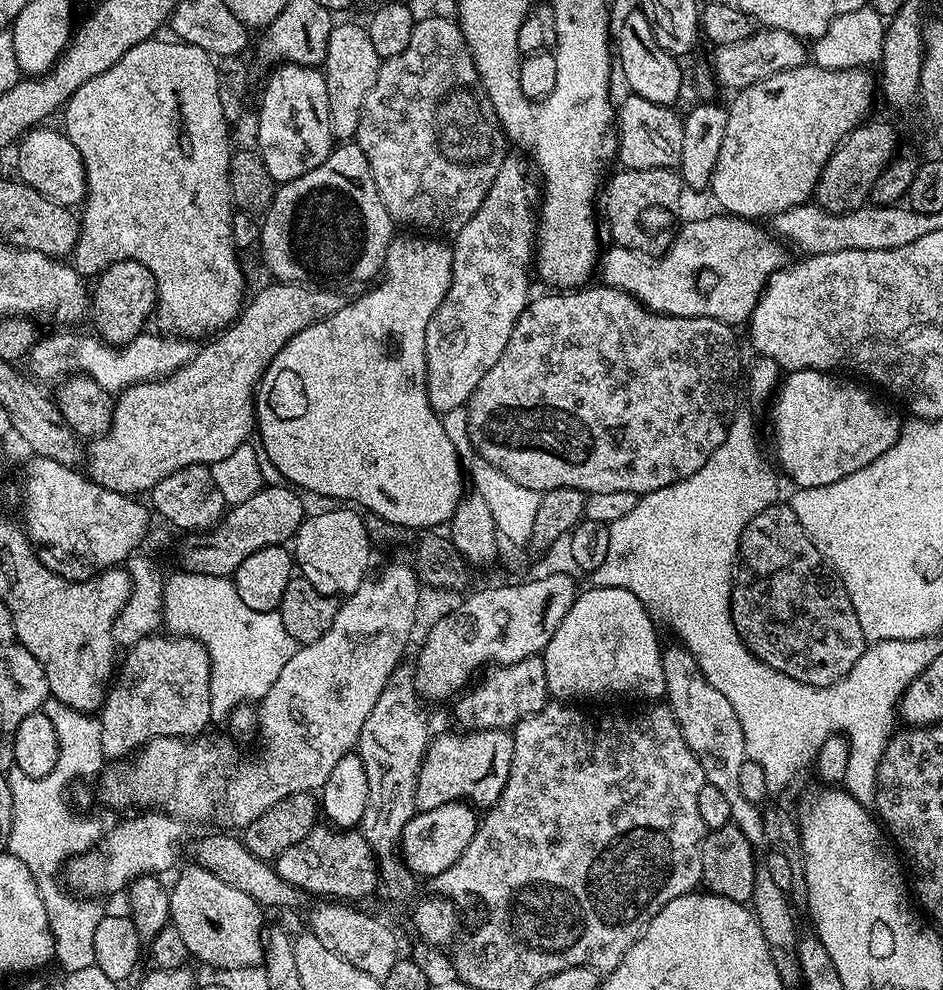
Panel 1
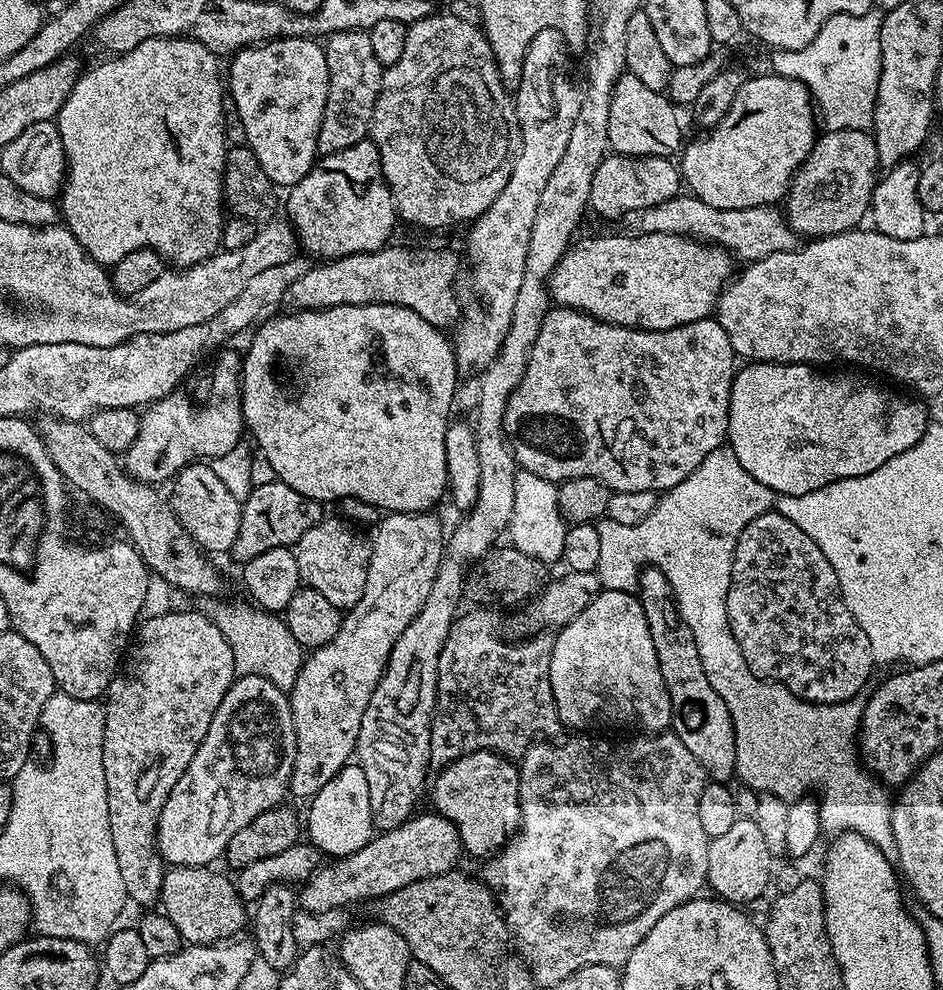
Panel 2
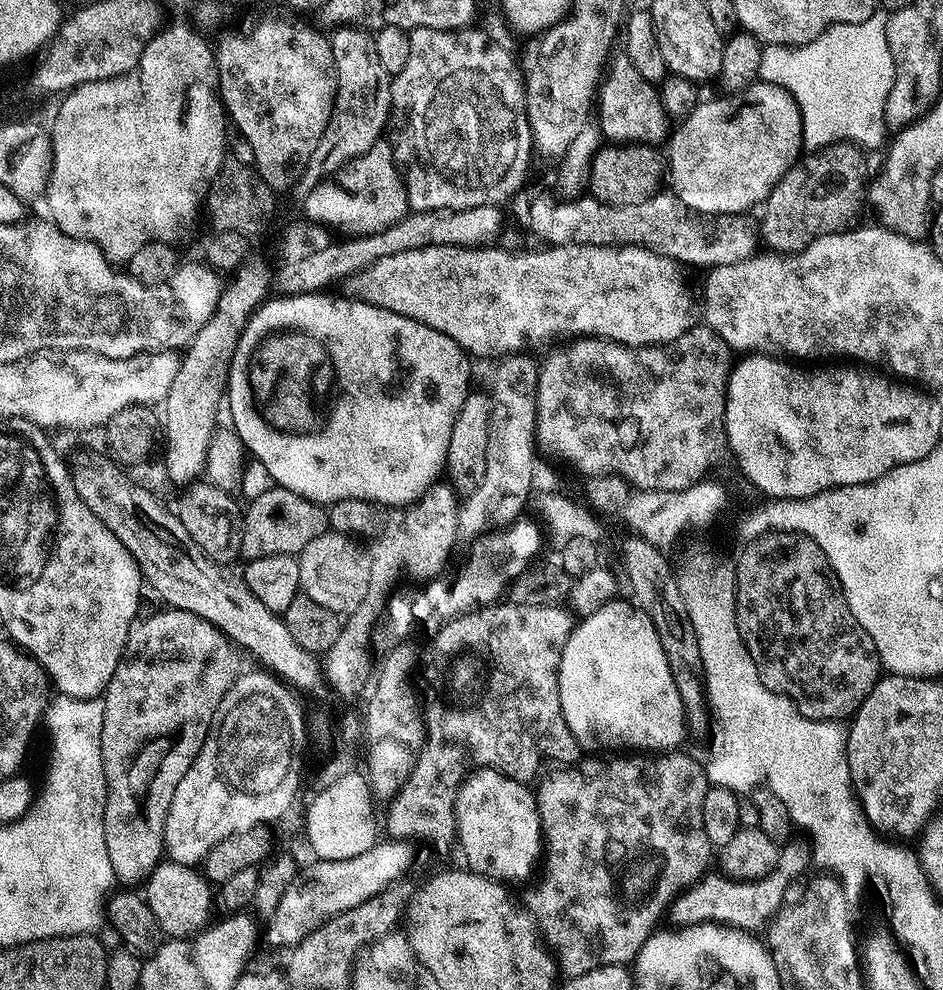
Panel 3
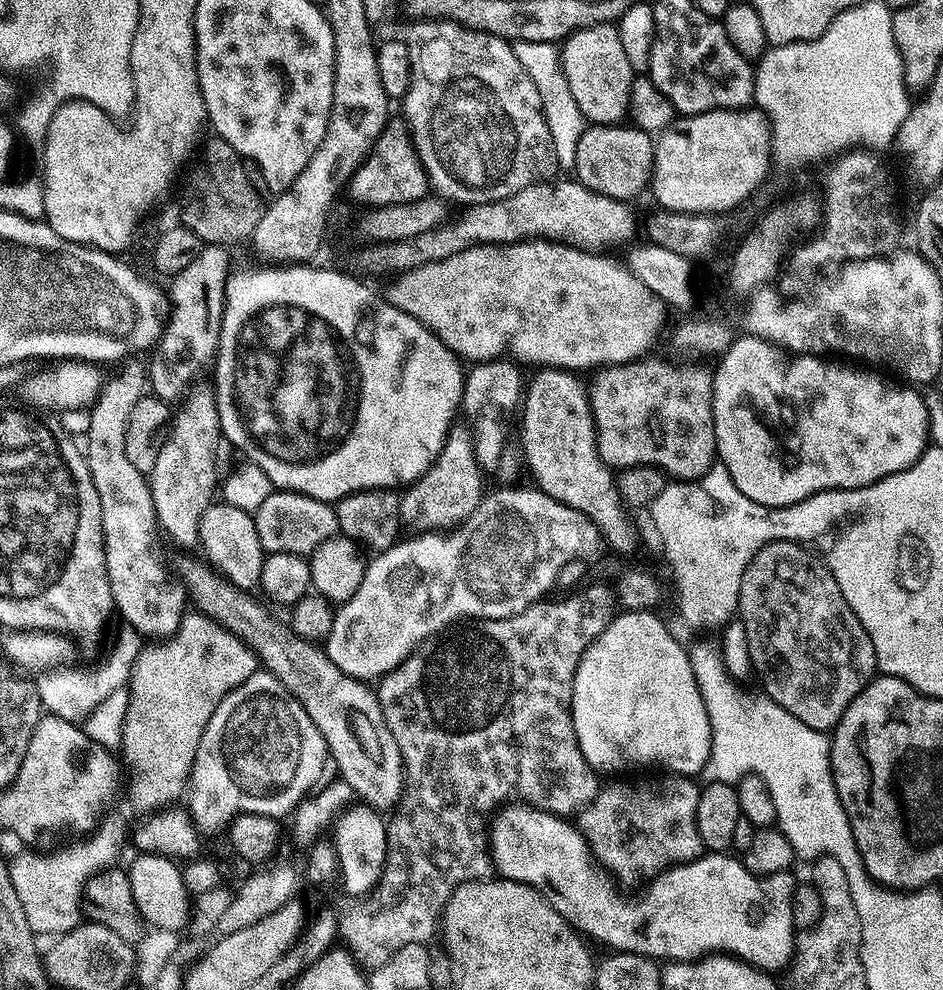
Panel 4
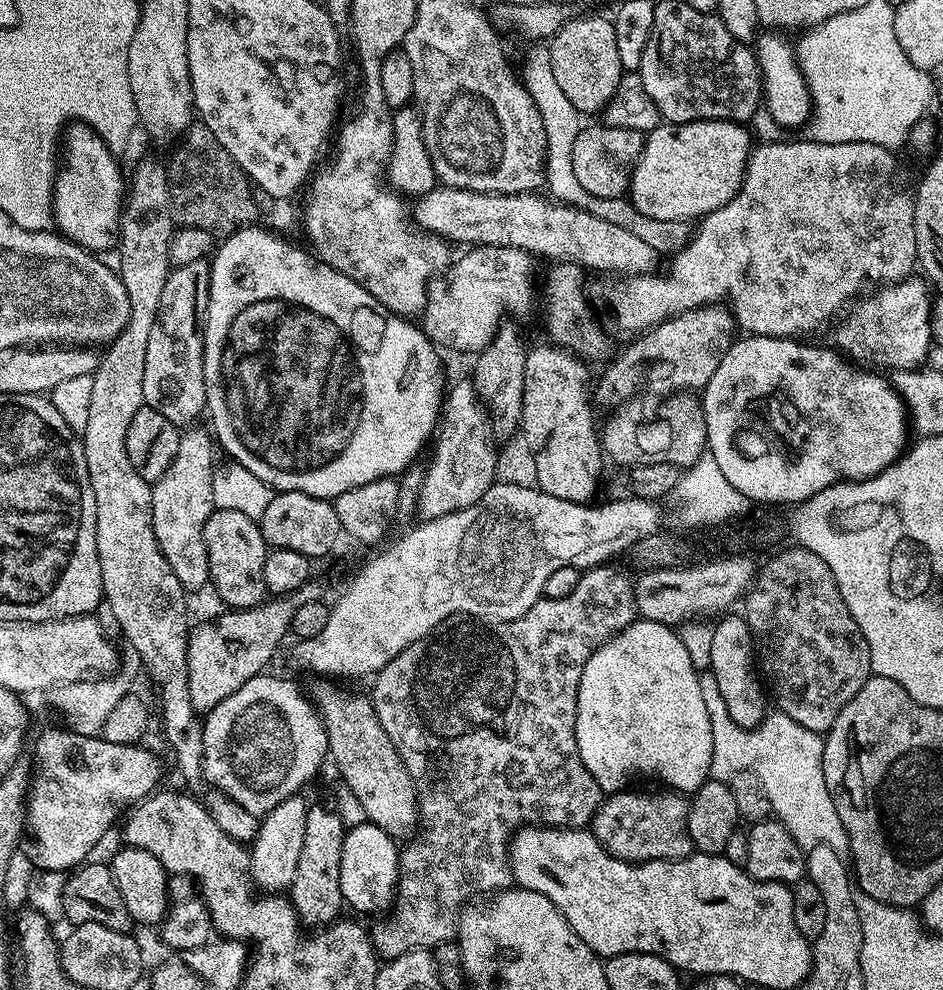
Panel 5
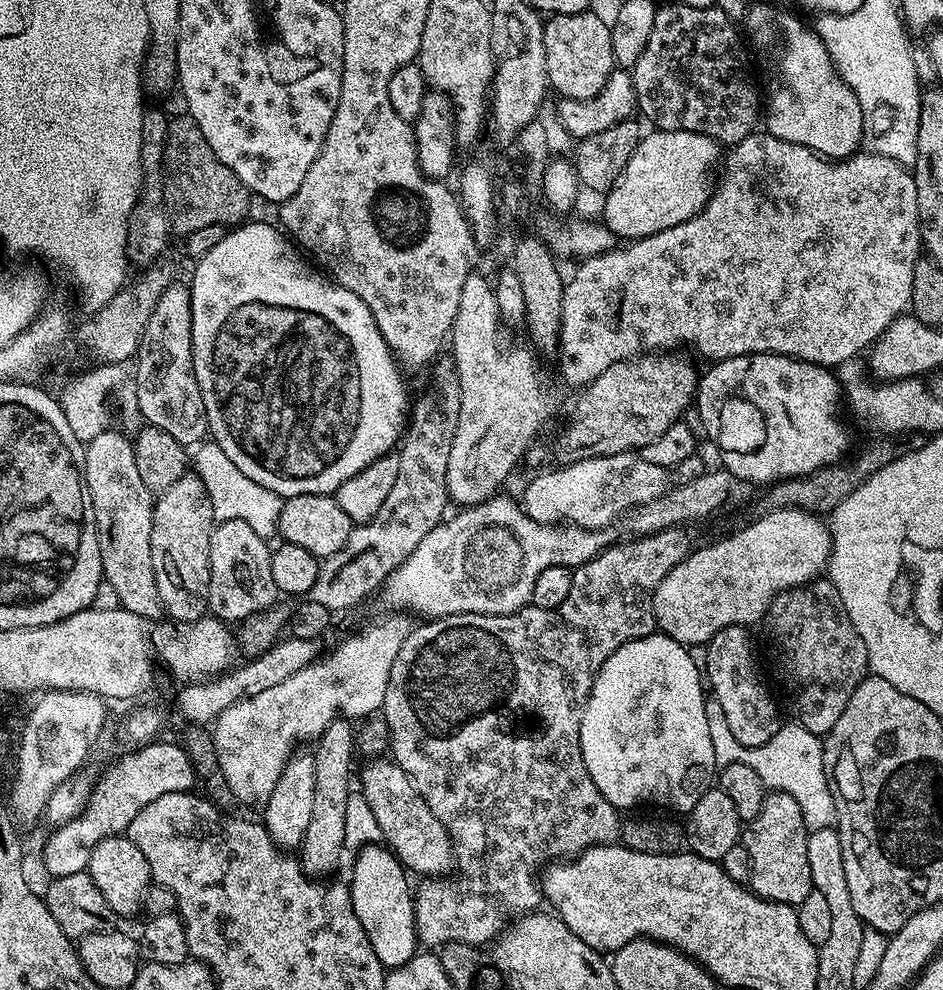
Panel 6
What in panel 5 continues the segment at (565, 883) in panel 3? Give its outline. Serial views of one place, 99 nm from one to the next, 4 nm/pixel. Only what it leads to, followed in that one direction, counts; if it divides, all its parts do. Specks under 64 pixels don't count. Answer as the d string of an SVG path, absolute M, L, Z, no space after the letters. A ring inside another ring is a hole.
M675 790L628 791L611 793L592 817L590 830L611 856L633 864L645 864L648 860L683 860L693 855L688 833L689 801L681 793Z

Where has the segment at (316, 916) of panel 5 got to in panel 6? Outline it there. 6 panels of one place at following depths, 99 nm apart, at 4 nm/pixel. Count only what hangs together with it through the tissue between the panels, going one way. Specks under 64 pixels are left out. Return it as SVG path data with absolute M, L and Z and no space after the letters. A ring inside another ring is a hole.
M339 715L318 737L317 744L320 745L314 753L314 815L310 817L310 826L306 829L304 841L298 849L300 864L313 878L328 878L324 876L330 875L339 866L340 855L345 855L346 852L346 802L350 791L348 775L352 772L352 744L354 748L352 724L353 721L349 717Z

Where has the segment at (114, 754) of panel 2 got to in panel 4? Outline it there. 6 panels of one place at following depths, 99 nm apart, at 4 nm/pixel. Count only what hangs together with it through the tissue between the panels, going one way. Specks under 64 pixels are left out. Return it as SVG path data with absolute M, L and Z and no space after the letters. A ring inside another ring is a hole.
M195 610L180 619L180 625L172 636L159 642L145 643L141 647L126 685L129 704L118 743L118 748L124 751L122 764L126 769L126 780L128 776L128 800L138 811L159 813L175 805L179 796L181 799L185 795L194 758L198 754L198 742L202 742L204 728L210 722L214 710L218 710L222 698L226 698L228 692L257 675L257 672L258 661L252 649L247 648L218 621Z

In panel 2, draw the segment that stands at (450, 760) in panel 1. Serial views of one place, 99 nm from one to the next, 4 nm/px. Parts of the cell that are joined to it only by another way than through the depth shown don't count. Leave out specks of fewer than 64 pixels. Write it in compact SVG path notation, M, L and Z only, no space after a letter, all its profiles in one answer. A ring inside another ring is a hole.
M471 752L458 758L452 764L443 765L430 784L432 804L439 815L453 824L460 835L460 842L465 853L479 858L487 858L504 847L509 836L520 827L520 773L517 765L509 757L496 752Z

